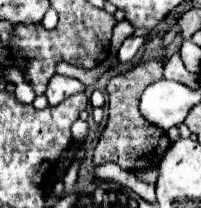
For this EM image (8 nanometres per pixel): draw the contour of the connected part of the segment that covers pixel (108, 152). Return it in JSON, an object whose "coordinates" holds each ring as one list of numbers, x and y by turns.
{"coordinates":[[158,33,146,53,144,53,144,59,138,67,134,67,132,71,124,73,122,77,116,77,108,83,108,93,110,93,110,101,108,101,108,109,110,109,110,117,108,117,108,125,96,145,96,159,94,159,94,165,102,165,102,163,116,163,120,165,122,169,126,171,134,171,142,165,148,163,148,159,142,159,142,157,148,157,150,151,154,151,158,147,158,139,164,135,160,129,152,127,148,121,144,121,144,117,140,115,138,111,138,101,140,101,140,95,142,91,146,89,146,85,162,79,162,57,164,57,164,47,162,47,162,35,164,33]]}

